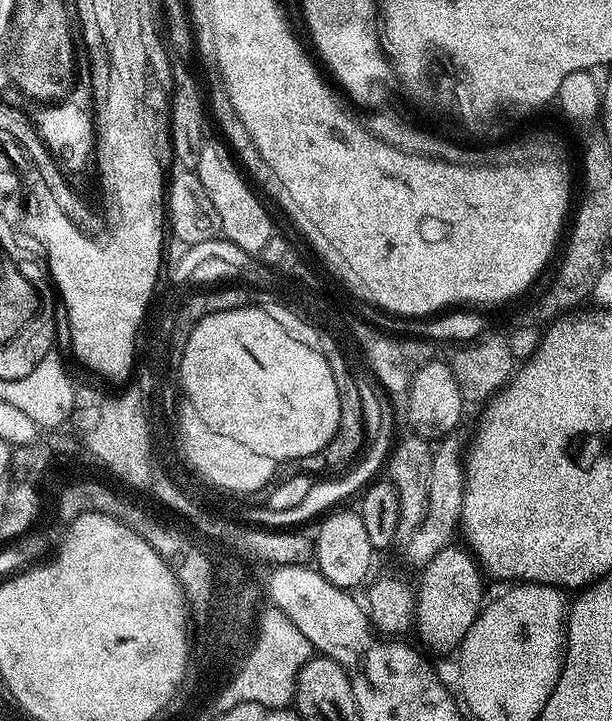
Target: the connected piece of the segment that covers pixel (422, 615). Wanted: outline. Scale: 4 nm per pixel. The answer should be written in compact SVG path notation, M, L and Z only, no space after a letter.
M453 542L447 548L438 550L428 564L423 565L420 576L420 588L415 589L416 594L416 623L415 631L420 631L420 640L429 648L427 651L440 652L438 654L452 654L459 649L463 639L466 638L471 624L480 616L482 605L485 603L484 584L480 581L482 569L473 553L467 547L459 548L459 543Z

